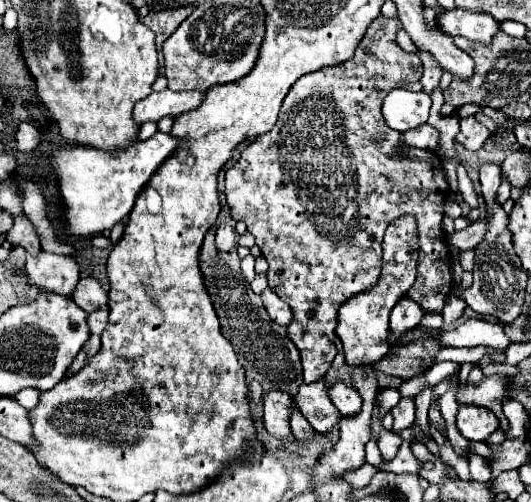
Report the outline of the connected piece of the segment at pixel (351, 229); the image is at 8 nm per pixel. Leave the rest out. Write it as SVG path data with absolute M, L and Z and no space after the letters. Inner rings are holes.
M378 16L348 62L300 76L286 94L274 128L258 136L256 142L242 152L240 160L226 172L224 194L230 206L230 216L236 222L244 222L248 232L254 234L256 246L262 250L262 256L270 266L268 288L292 310L288 338L300 352L306 384L324 376L338 352L334 344L338 308L348 298L376 286L382 268L382 236L396 216L416 214L420 230L418 276L404 296L420 304L424 312L442 312L446 298L454 288L452 256L446 242L448 236L442 230L442 206L450 188L440 156L434 150L418 148L406 158L396 156L396 140L400 140L400 134L392 132L392 128L384 124L380 112L382 100L390 90L416 82L422 76L420 58L404 52L396 42L400 28L402 24L398 18Z

